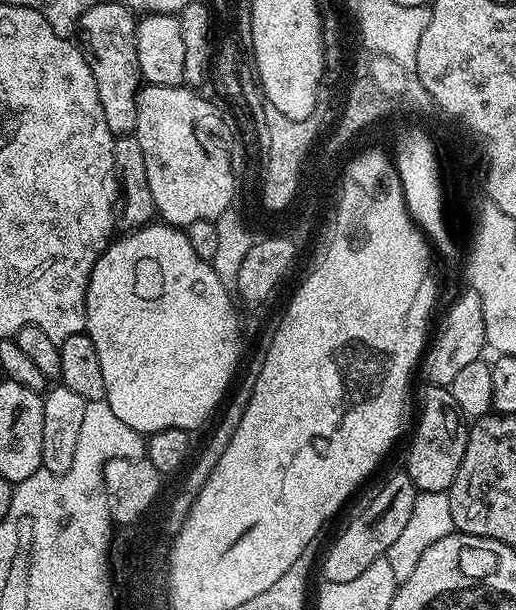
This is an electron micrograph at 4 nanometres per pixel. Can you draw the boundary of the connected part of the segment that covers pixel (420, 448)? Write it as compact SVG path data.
M428 385L425 390L424 402L420 405L420 422L416 425L412 446L408 449L406 472L419 492L447 493L454 483L454 475L458 475L462 455L466 455L469 426L464 414L460 412L458 403L454 403L451 388Z

